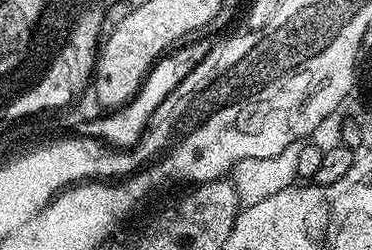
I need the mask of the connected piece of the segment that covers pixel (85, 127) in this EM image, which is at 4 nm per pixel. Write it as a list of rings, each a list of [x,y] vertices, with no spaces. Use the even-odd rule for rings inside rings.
[[[199,39],[188,41],[177,49],[166,53],[149,71],[141,90],[128,105],[104,113],[99,118],[83,121],[78,126],[76,133],[80,137],[96,138],[97,141],[102,141],[106,145],[113,145],[118,149],[135,146],[138,139],[144,134],[149,120],[159,104],[202,62],[203,57],[207,56],[207,52],[210,51],[213,45],[212,41],[210,39]]]

